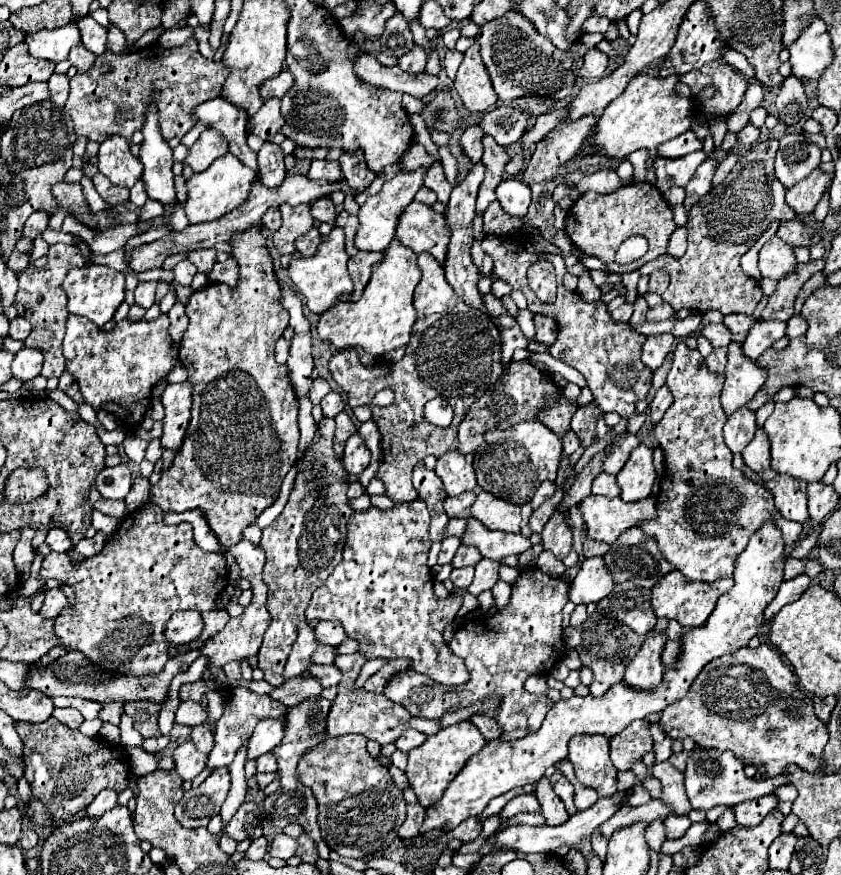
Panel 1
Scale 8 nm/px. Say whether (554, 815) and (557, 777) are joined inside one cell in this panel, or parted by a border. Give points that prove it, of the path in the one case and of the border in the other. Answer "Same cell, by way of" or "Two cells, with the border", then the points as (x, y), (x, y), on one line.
Two cells, with the border (549, 779), (549, 781), (551, 781), (552, 783), (553, 789), (555, 790), (555, 793), (563, 800), (567, 813), (570, 816)

